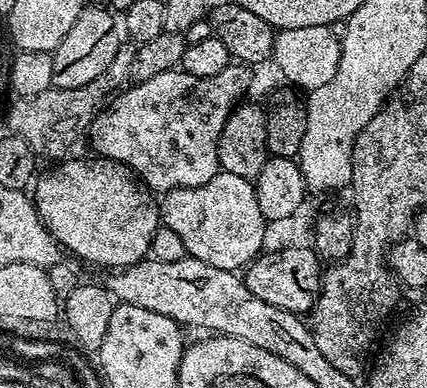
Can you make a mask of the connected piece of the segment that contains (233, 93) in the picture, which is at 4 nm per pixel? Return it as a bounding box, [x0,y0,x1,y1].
[89,62,251,194]

